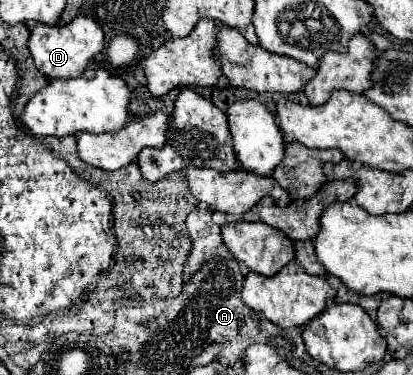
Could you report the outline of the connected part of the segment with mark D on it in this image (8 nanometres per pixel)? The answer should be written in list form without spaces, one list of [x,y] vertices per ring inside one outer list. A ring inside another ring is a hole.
[[[76,17],[68,25],[44,25],[38,23],[30,35],[30,53],[34,57],[34,65],[48,79],[76,79],[88,67],[88,63],[104,49],[104,31],[100,25],[88,17]]]

